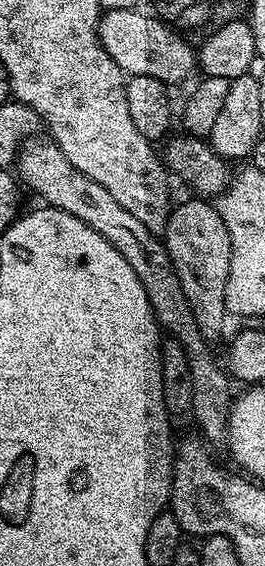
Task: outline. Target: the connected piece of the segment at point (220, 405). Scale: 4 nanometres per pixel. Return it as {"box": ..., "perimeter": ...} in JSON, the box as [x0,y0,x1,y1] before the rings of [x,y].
{"box":[18,138,234,445],"perimeter":[[[33,138],[21,144],[18,153],[19,179],[25,185],[28,183],[44,199],[41,201],[47,207],[57,208],[66,214],[74,214],[74,218],[78,218],[82,222],[86,222],[86,226],[98,230],[98,234],[102,234],[102,238],[106,238],[106,242],[110,242],[110,246],[114,246],[114,250],[118,250],[118,254],[122,254],[122,258],[126,258],[126,262],[130,262],[130,270],[134,270],[134,274],[138,274],[138,282],[142,282],[142,290],[146,290],[146,298],[156,316],[157,325],[168,333],[171,339],[179,342],[182,350],[186,350],[186,358],[190,362],[190,378],[194,381],[194,406],[191,419],[196,420],[197,426],[200,427],[201,434],[199,433],[199,435],[209,445],[223,445],[228,439],[228,419],[234,399],[234,391],[232,392],[231,386],[228,385],[230,376],[222,364],[222,369],[220,369],[220,364],[216,361],[215,354],[212,353],[213,345],[198,330],[198,321],[190,310],[190,302],[186,302],[182,282],[178,282],[178,270],[174,270],[174,262],[170,262],[170,254],[166,250],[163,239],[157,233],[146,230],[146,226],[142,226],[142,222],[138,222],[138,218],[134,218],[134,214],[128,213],[103,186],[98,186],[98,182],[94,182],[94,178],[86,178],[86,174],[82,174],[82,170],[70,166],[70,158],[66,158],[66,154],[62,154],[62,150],[55,142],[48,138],[40,139]]]}

